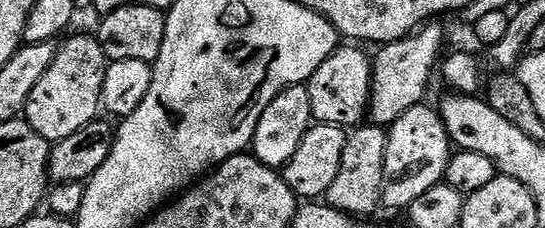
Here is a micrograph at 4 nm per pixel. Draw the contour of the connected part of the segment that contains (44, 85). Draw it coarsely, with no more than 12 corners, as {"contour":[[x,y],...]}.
{"contour":[[71,36],[30,90],[23,119],[49,142],[102,112],[109,58]]}

